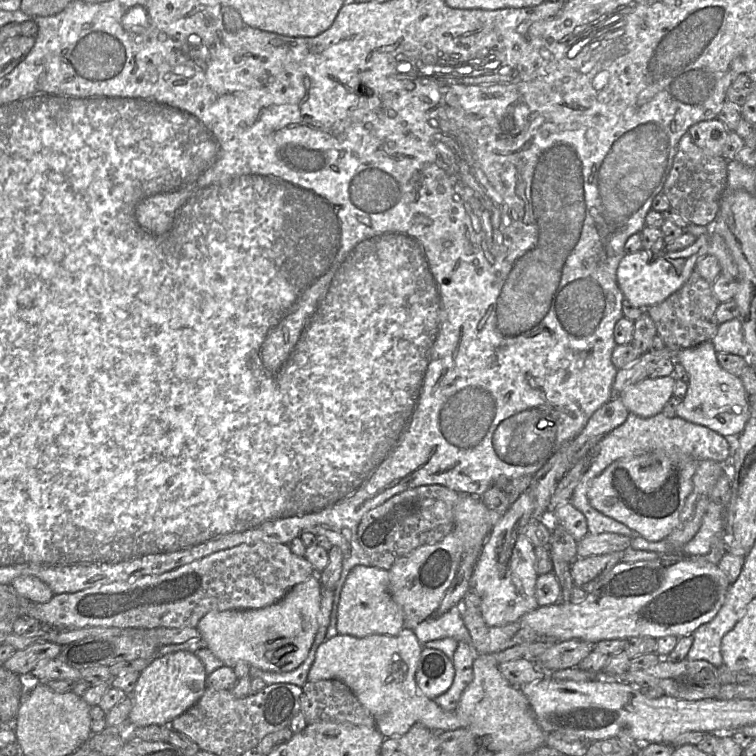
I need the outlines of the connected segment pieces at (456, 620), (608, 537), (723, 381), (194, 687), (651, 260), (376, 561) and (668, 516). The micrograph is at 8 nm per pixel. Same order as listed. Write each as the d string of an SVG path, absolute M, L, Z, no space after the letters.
M453 606L441 616L427 618L412 630L422 645L432 640L450 637L457 642L466 642L472 647L471 636L464 625L458 606Z
M588 533L577 542L577 557L623 552L631 546L632 537L616 533Z
M711 341L677 351L676 360L689 374L687 393L681 400L676 417L704 426L726 437L738 436L750 416L750 401L740 377L723 369Z
M178 651L155 657L140 674L131 694L133 706L128 716L130 727L167 725L191 708L203 695L207 673L195 653Z
M700 235L692 245L675 252L665 250L655 254L641 249L634 253L627 253L621 259L617 269L617 283L624 298L634 307L641 309L663 302L688 281L697 261L708 254L709 242L709 235Z
M423 485L392 496L368 511L357 529L357 539L372 566L387 571L402 557L426 544L441 541L454 529L458 493L442 485Z
M650 452L611 463L595 477L588 490L593 508L623 523L635 535L656 542L667 539L676 527L693 488L697 460L682 455Z

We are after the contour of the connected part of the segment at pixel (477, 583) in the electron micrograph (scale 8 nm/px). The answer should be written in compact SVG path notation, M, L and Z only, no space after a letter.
M525 491L493 526L477 559L470 578L470 590L481 599L481 616L488 627L517 622L524 614L539 607L535 597L538 574L534 546L525 535L532 513L533 498Z

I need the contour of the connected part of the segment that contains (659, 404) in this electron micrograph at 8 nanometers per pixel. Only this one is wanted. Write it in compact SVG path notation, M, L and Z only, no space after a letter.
M673 376L646 378L627 387L619 396L630 413L648 418L662 413L675 385Z

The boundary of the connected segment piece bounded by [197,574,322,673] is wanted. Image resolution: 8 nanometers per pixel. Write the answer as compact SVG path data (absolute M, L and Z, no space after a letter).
M317 574L312 575L307 580L297 584L294 586L280 601L275 604L272 604L267 607L259 608L259 609L249 609L249 610L226 610L226 611L210 611L205 614L198 622L197 628L200 632L200 638L205 641L206 647L219 659L224 665L229 667L233 667L237 662L244 661L250 666L255 666L264 671L276 672L276 673L284 673L290 672L297 667L299 667L307 658L311 646L313 644L315 635L318 630L318 614L320 611L320 603L321 603L321 591L322 591L322 583Z

